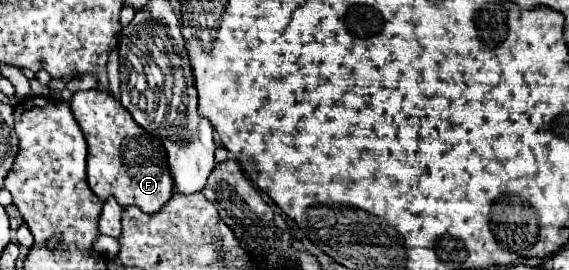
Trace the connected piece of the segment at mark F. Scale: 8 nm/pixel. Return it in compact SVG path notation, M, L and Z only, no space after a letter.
M78 91L70 99L70 109L88 143L88 185L104 201L110 195L126 205L136 205L146 213L156 213L174 191L166 149L158 137L142 131L118 99L106 91Z

